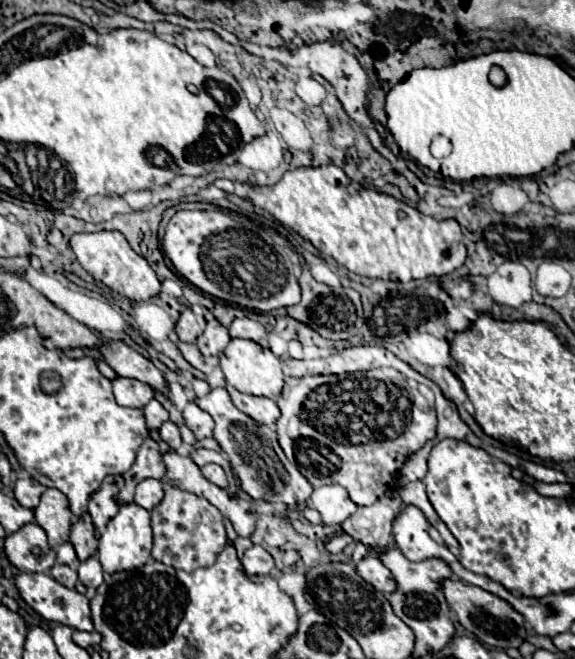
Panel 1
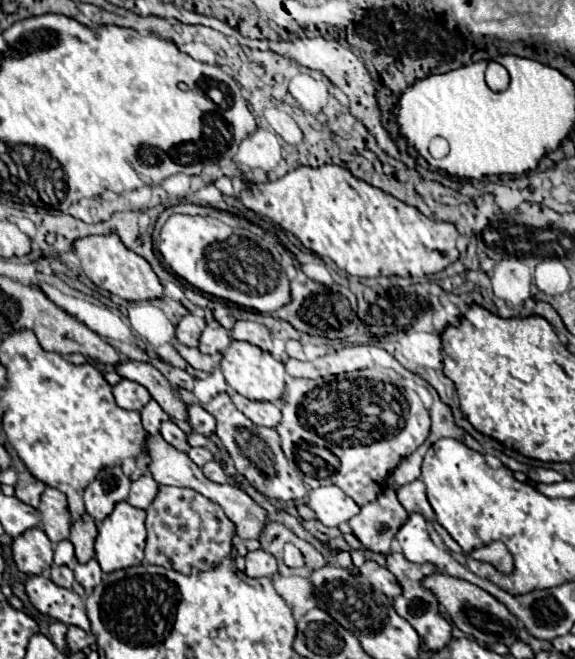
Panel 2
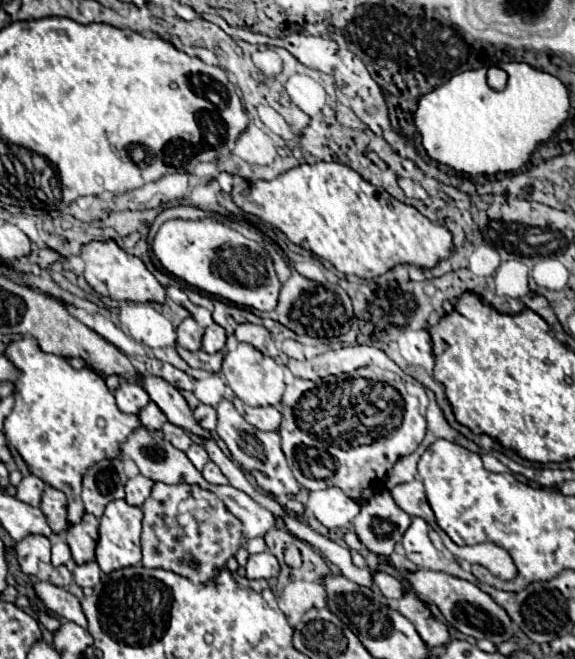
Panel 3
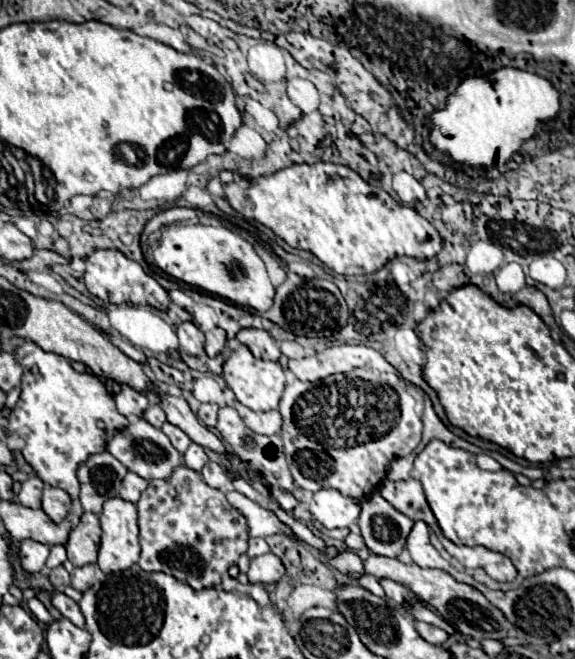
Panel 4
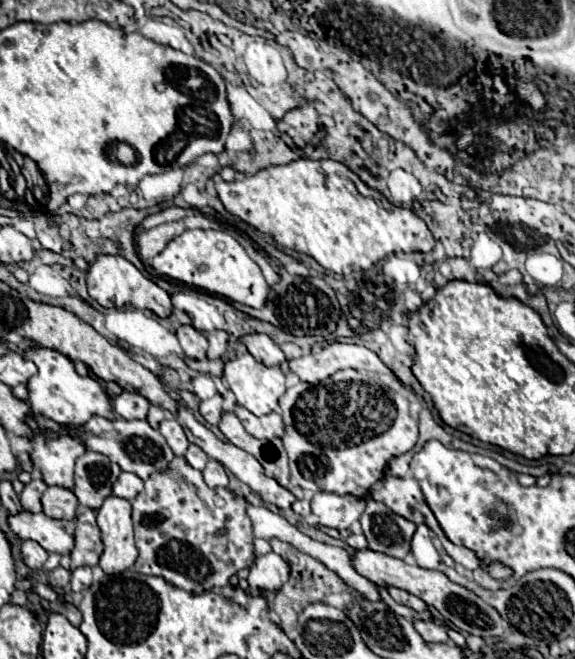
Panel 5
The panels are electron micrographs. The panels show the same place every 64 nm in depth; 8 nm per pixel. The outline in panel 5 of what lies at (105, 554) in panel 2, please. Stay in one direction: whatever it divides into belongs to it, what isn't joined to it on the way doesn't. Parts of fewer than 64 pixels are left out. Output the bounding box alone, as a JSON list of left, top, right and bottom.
[96,496,138,574]

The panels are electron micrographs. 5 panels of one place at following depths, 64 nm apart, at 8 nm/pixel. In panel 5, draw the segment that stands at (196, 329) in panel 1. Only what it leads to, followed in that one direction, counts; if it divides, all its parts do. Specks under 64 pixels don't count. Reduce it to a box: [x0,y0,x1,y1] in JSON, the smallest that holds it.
[176,324,208,360]

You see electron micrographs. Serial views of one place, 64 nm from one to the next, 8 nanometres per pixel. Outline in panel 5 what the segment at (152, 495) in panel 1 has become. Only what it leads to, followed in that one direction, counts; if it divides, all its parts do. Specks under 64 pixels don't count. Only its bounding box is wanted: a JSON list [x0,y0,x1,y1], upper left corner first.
[114,472,144,500]

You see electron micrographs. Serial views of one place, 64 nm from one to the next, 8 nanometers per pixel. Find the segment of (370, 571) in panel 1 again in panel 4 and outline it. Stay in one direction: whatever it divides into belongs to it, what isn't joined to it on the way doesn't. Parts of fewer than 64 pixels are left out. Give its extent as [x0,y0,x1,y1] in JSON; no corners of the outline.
[380,580,418,604]

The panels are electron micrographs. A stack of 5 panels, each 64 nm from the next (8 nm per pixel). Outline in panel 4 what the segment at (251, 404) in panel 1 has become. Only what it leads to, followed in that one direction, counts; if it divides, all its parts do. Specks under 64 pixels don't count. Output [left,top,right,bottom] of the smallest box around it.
[234,400,282,434]

